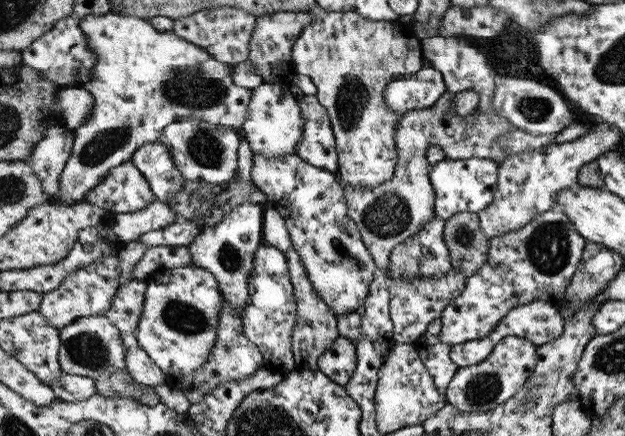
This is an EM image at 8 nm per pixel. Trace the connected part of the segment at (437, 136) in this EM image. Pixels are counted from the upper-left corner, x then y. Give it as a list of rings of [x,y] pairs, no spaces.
[[[446,91],[436,105],[425,110],[412,110],[397,122],[395,142],[398,162],[394,177],[376,187],[352,187],[345,185],[345,196],[350,217],[360,228],[365,246],[373,255],[378,270],[384,270],[389,257],[398,245],[402,245],[421,232],[436,214],[436,191],[430,179],[430,165],[426,154],[432,146],[440,146],[448,159],[489,158],[501,164],[512,154],[504,153],[499,139],[514,130],[514,126],[498,114],[484,115],[479,106],[465,118],[451,114],[451,102],[455,94]]]

